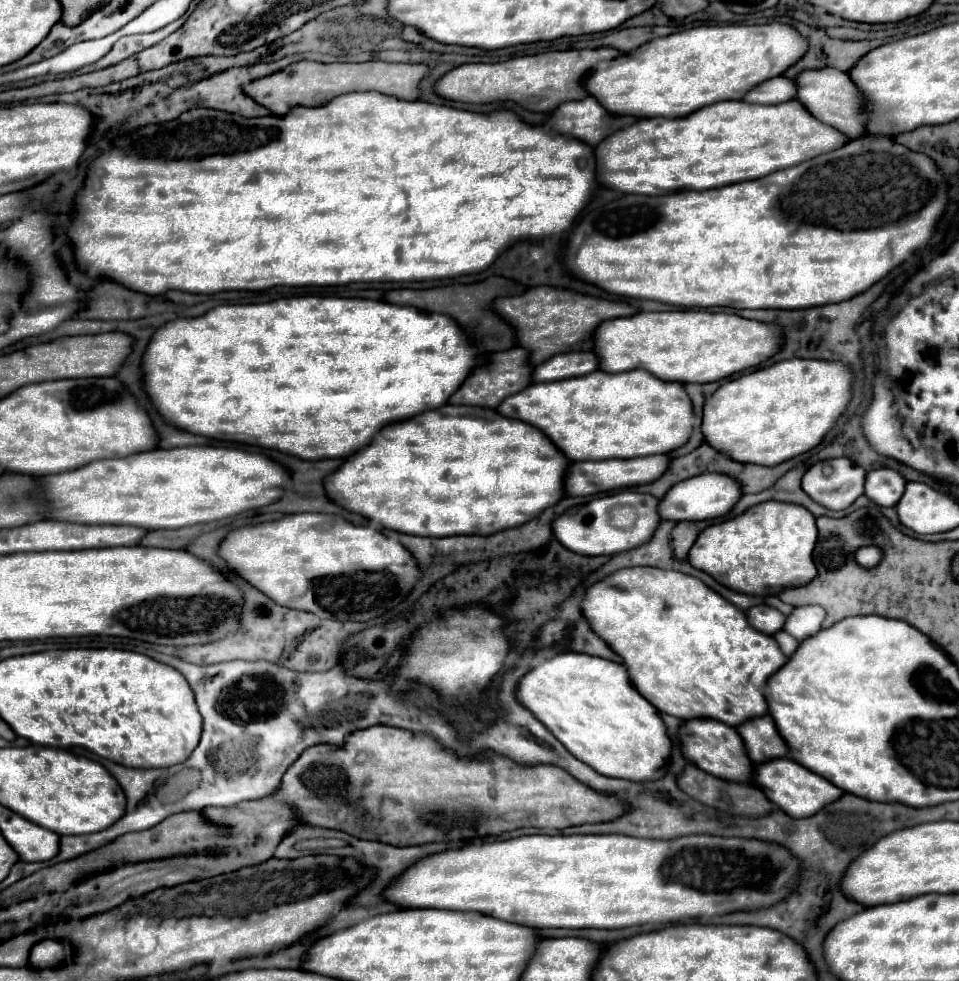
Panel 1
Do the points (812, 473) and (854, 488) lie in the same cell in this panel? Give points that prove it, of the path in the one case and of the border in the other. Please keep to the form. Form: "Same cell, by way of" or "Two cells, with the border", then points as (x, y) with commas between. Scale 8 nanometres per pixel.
Same cell, by way of (833, 486), (853, 475)

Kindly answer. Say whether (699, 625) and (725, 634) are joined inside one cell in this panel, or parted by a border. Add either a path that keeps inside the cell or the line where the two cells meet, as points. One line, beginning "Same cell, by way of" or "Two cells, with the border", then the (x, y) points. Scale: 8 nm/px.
Same cell, by way of (712, 625)

